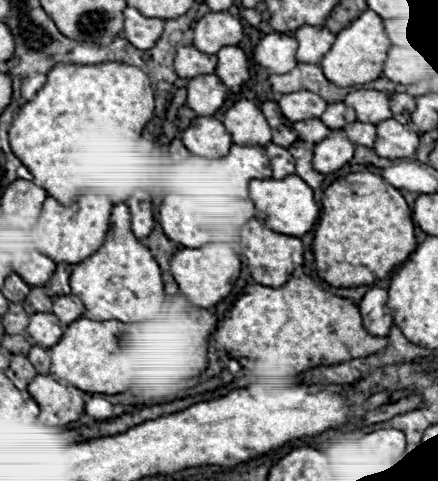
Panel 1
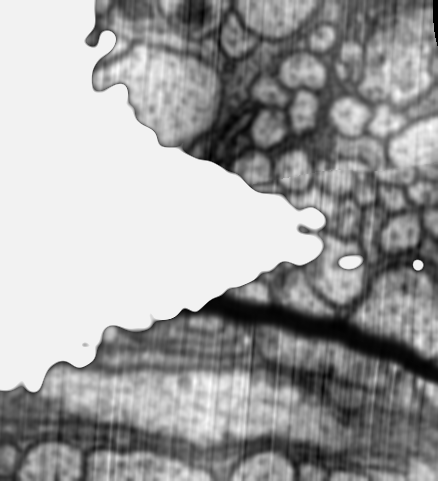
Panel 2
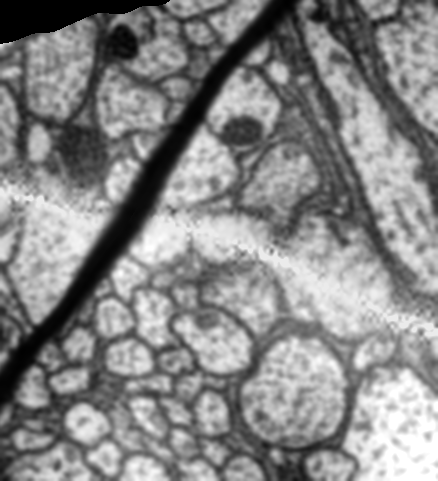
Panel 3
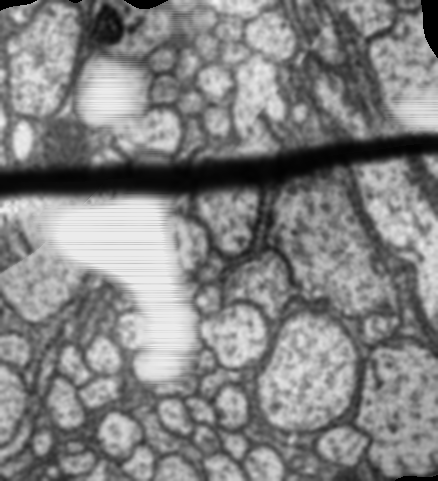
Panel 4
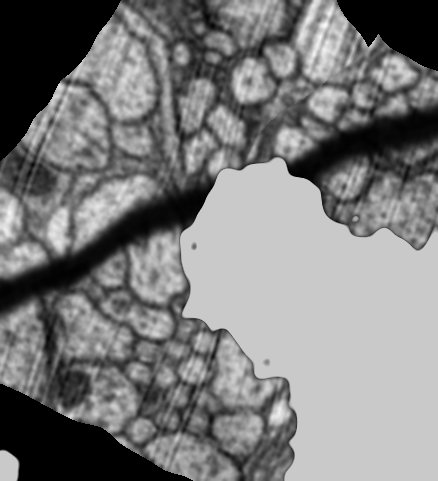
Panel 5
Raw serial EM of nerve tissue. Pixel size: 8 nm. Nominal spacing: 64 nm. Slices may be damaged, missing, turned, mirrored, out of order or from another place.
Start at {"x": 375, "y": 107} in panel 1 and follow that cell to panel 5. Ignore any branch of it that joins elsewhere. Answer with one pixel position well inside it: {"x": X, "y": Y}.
{"x": 394, "y": 72}

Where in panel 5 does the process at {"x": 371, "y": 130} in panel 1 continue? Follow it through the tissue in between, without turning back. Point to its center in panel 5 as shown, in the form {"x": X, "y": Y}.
{"x": 396, "y": 107}

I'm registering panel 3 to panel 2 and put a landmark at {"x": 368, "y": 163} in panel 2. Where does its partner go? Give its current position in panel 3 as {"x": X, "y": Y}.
{"x": 144, "y": 435}

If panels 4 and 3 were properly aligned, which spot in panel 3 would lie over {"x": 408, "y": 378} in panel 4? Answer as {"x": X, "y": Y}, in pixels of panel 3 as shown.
{"x": 397, "y": 409}

